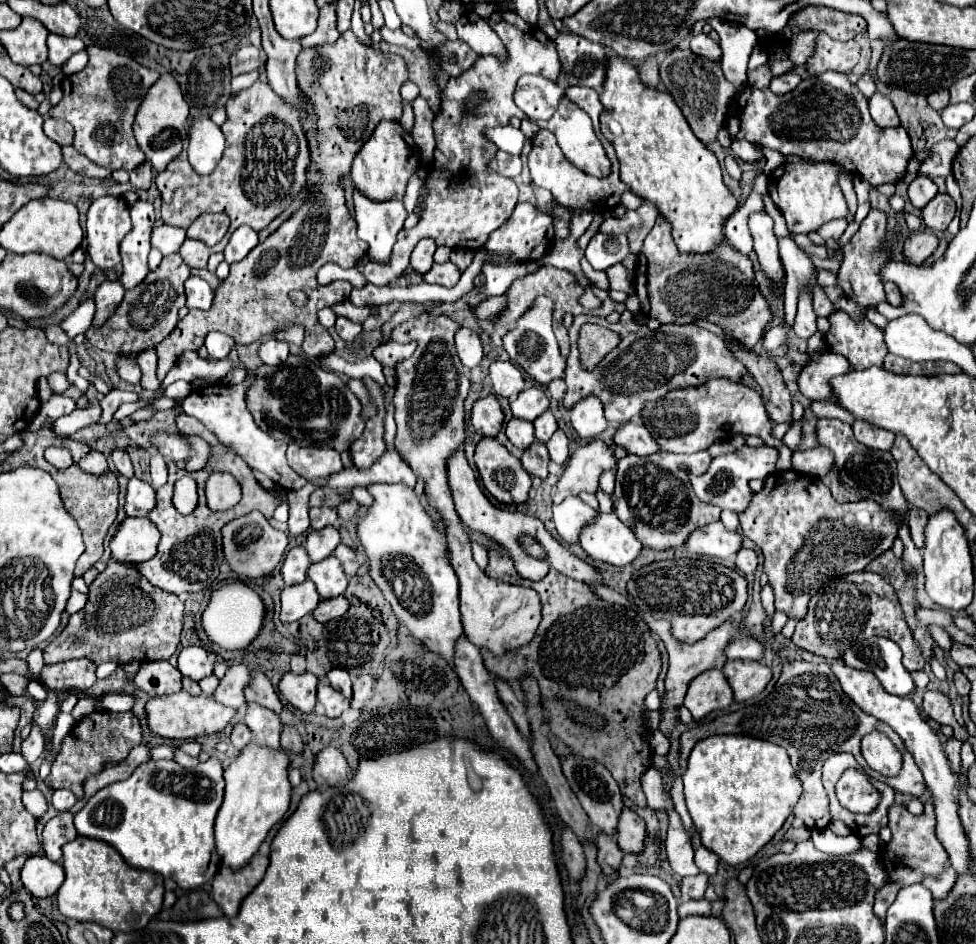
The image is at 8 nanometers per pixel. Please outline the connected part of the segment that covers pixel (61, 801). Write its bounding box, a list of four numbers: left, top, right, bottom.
[51,789,77,813]

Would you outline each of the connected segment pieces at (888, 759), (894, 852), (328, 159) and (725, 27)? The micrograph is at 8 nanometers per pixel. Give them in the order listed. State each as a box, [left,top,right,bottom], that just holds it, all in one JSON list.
[[861,733,903,777],[875,805,947,919],[155,31,409,381],[709,19,757,91]]

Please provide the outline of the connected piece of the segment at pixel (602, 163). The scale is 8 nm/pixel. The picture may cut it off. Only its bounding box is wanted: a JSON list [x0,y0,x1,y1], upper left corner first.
[540,95,611,177]

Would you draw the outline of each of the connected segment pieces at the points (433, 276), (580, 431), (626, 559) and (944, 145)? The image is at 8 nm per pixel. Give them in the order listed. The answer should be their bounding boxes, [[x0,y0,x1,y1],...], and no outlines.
[[423,261,459,287],[571,395,607,439],[579,513,643,565],[919,141,957,177]]

